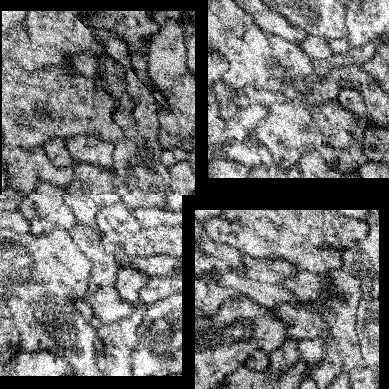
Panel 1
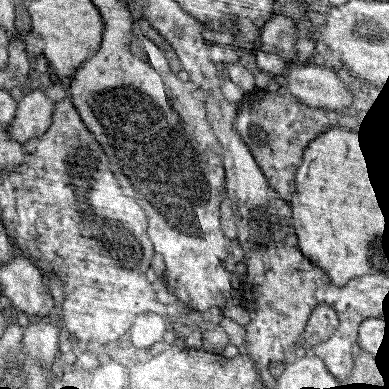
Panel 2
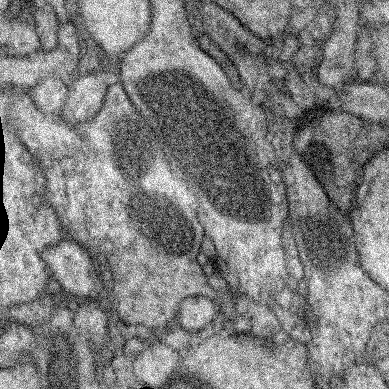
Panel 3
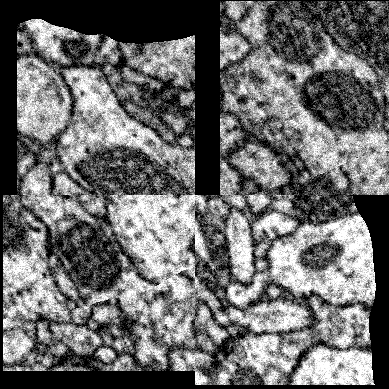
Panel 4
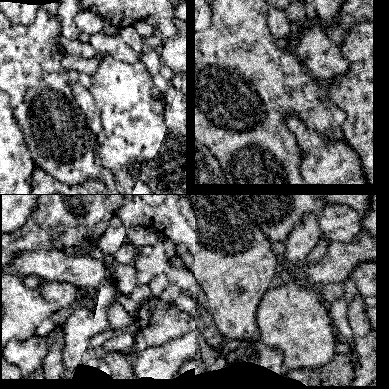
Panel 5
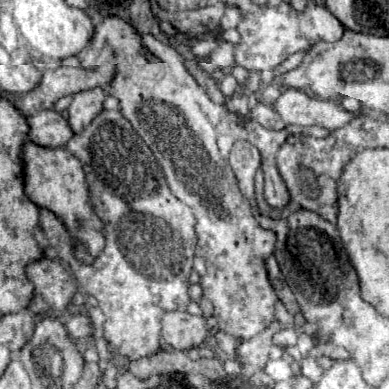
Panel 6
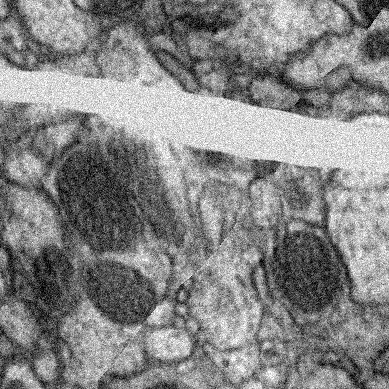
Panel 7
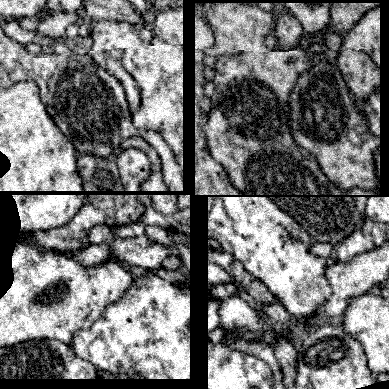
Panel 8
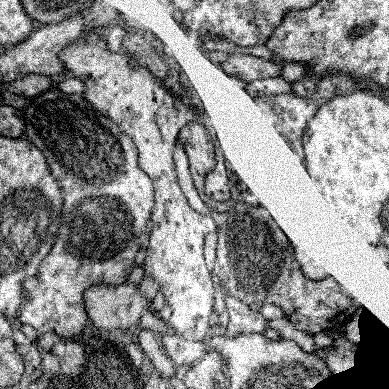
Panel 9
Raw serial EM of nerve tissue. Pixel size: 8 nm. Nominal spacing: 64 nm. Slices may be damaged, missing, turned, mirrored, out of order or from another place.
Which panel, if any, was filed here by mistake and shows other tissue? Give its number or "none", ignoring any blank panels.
1

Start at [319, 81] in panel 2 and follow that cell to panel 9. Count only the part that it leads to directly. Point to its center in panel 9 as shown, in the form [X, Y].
[245, 68]

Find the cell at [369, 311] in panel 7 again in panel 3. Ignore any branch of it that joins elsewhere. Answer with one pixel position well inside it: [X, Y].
[342, 307]

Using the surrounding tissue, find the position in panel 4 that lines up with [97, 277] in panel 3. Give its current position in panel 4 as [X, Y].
[290, 169]

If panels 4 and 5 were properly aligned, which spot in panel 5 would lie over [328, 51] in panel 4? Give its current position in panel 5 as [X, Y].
[229, 151]

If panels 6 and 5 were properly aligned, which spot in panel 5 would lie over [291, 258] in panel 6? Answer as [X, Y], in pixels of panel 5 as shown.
[78, 130]

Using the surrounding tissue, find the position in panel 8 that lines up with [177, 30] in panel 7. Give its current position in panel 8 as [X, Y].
[256, 327]

